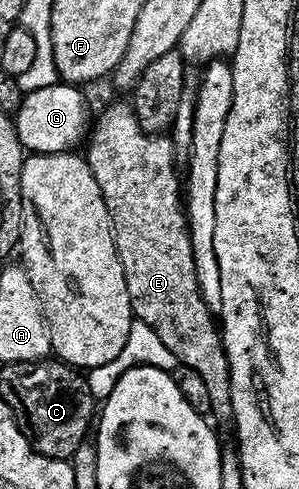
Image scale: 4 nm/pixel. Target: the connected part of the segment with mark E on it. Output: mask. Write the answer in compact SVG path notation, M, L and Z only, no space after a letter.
M131 102L116 103L113 107L108 107L100 115L100 120L95 120L94 126L90 131L90 138L87 140L86 158L90 169L94 173L94 177L98 181L98 185L102 189L102 197L106 201L106 209L110 209L110 217L112 218L112 228L116 234L116 248L118 249L118 257L124 266L126 273L126 285L130 293L130 301L132 302L132 314L141 323L145 323L158 333L158 337L162 340L166 348L174 353L179 366L194 369L194 373L199 373L202 382L206 384L207 391L210 392L210 405L212 406L212 415L220 418L222 422L231 424L233 422L232 414L234 413L234 405L232 404L232 374L230 373L230 361L228 360L228 351L224 347L224 336L221 328L218 326L218 319L211 309L207 307L203 301L202 292L199 288L198 274L195 273L195 257L194 245L191 239L191 229L188 226L188 217L186 214L186 199L182 194L182 175L176 172L178 158L176 156L175 145L171 138L161 137L158 135L147 135L142 129L142 125L136 116L136 108Z

